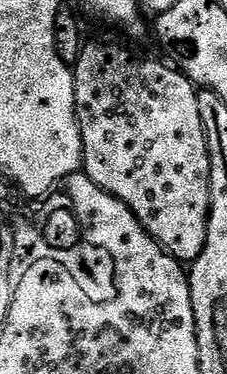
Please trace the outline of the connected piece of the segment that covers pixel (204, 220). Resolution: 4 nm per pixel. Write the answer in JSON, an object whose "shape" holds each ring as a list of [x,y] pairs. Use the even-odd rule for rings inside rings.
{"shape":[[[94,41],[83,44],[80,59],[73,65],[72,72],[74,74],[74,94],[76,95],[76,119],[80,127],[80,139],[82,140],[82,169],[92,179],[92,183],[96,183],[96,187],[100,187],[104,191],[108,191],[116,199],[120,199],[127,205],[136,215],[136,219],[140,219],[140,223],[146,228],[147,233],[153,235],[156,240],[162,244],[163,249],[167,253],[171,253],[176,260],[183,263],[192,263],[200,255],[200,251],[204,251],[204,239],[208,235],[208,217],[210,215],[210,152],[208,151],[208,143],[206,142],[206,132],[204,131],[204,123],[200,119],[200,103],[198,102],[199,90],[193,81],[182,72],[181,69],[173,64],[167,63],[165,60],[157,61],[154,57],[141,57],[138,53],[133,53],[130,49],[121,49],[118,45],[109,45],[106,41]]]}

